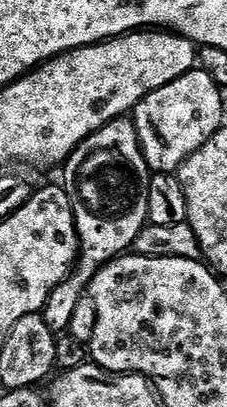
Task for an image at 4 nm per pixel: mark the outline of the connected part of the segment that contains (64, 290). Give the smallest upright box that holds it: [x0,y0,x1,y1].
[40,117,151,336]

